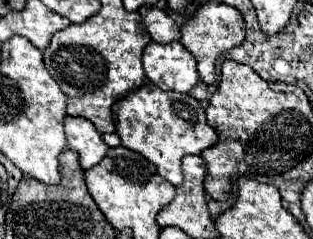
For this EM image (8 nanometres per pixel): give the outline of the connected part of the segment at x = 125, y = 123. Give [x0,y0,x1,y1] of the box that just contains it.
[111,80,219,186]

